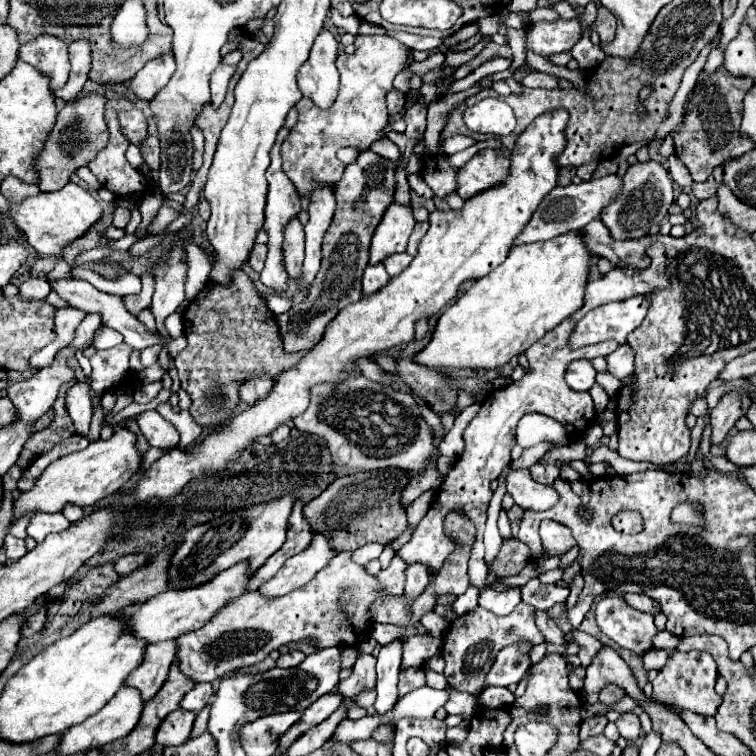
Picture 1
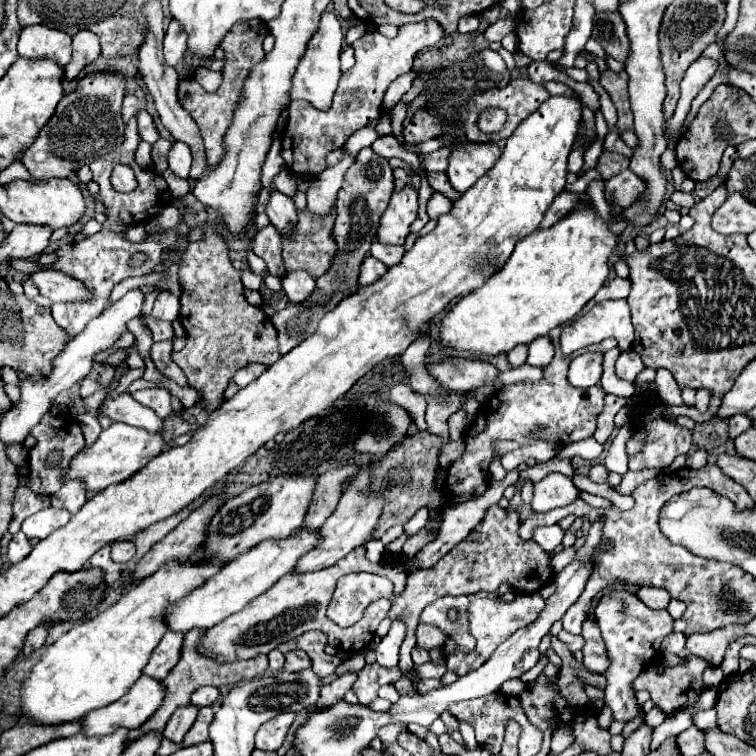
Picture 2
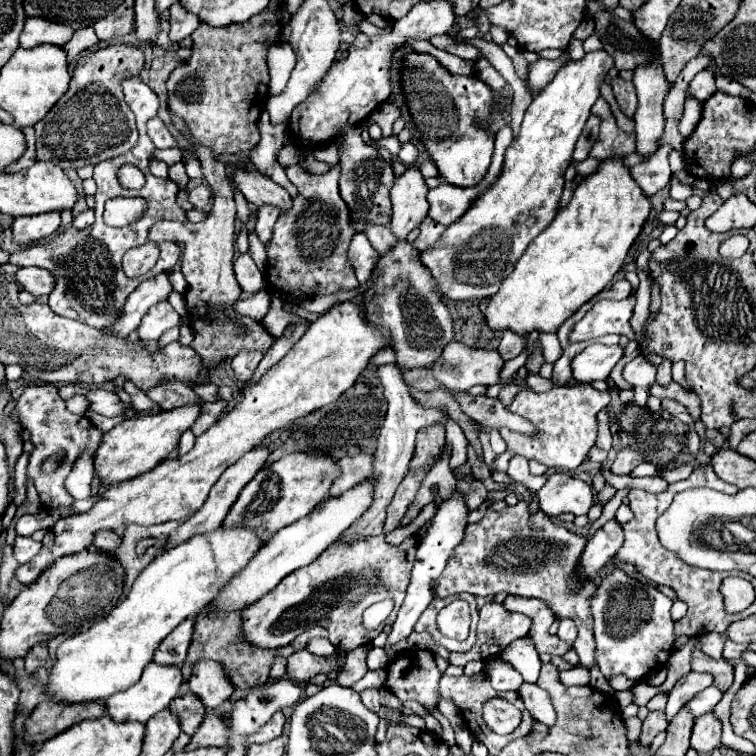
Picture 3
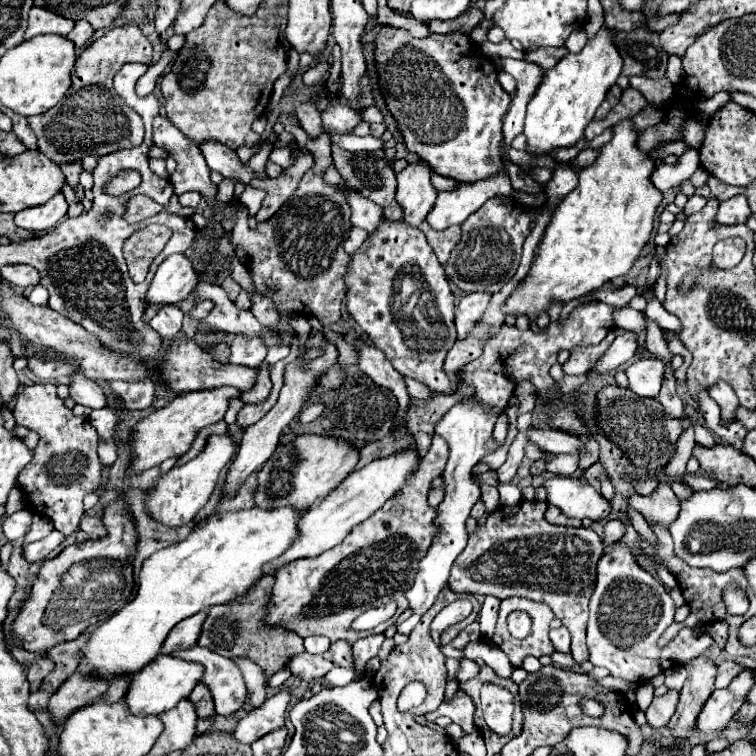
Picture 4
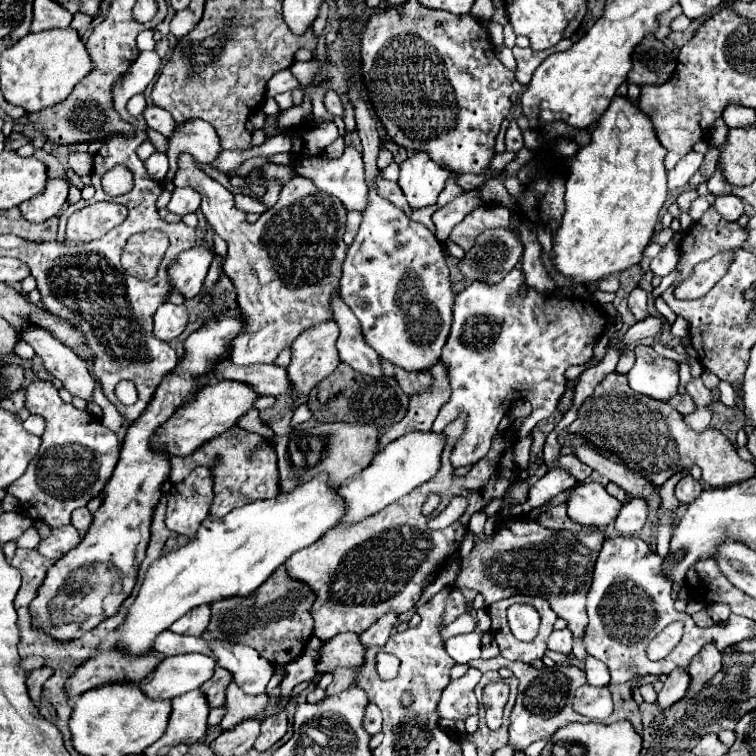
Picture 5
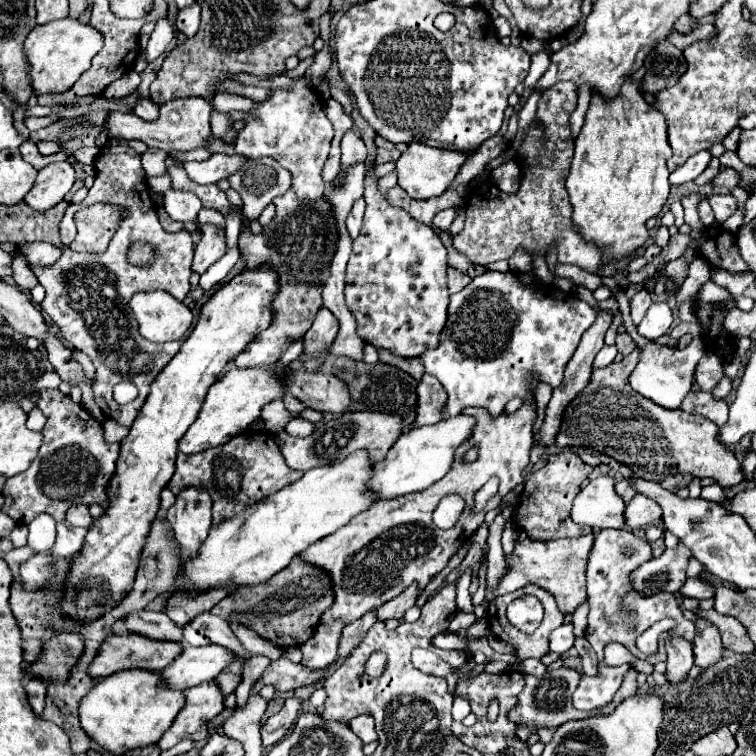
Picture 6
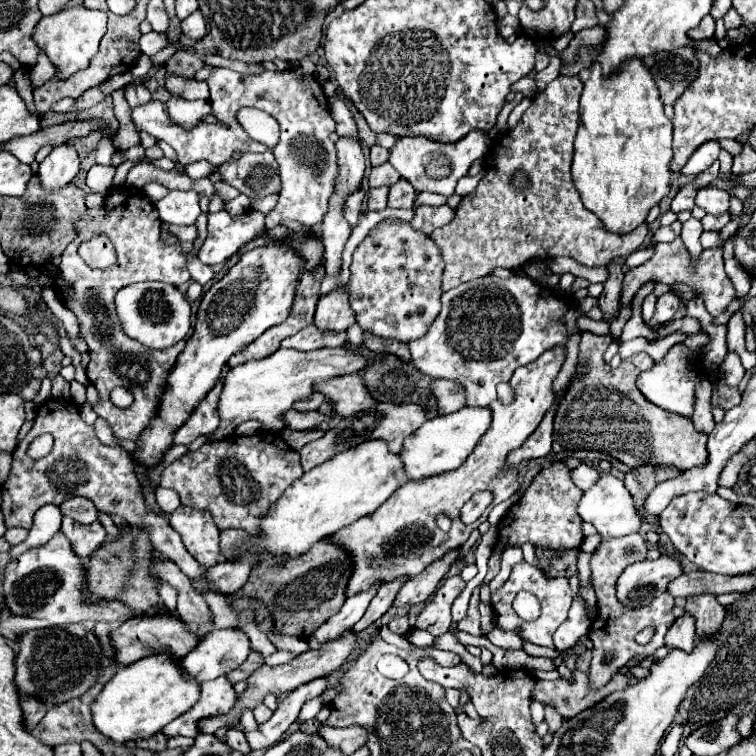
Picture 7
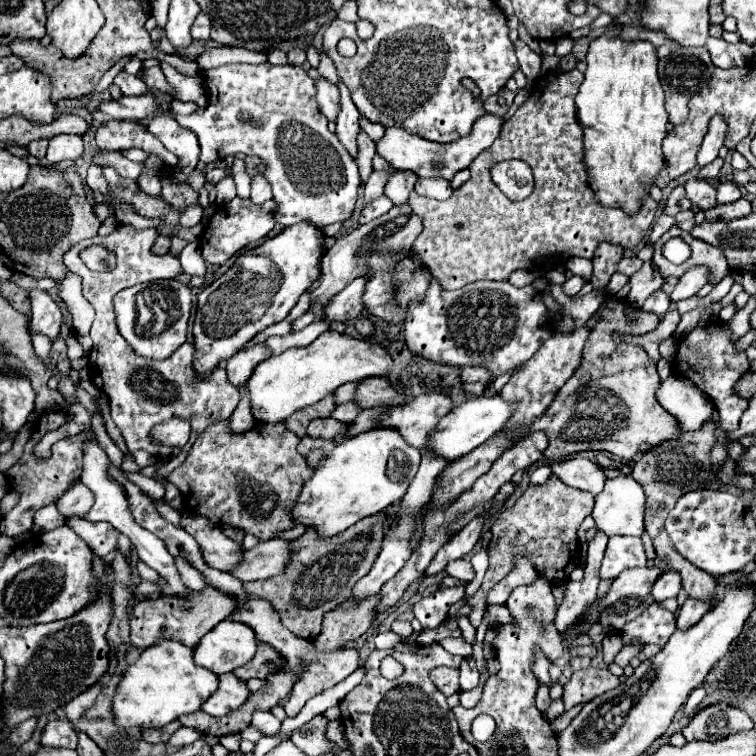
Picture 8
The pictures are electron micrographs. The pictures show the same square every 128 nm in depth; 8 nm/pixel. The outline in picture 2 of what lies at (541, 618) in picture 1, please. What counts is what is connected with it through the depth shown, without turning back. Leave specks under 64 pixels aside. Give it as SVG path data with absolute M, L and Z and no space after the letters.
M552 636L552 648L562 658L562 674L558 680L560 695L566 699L568 704L576 707L584 707L588 703L588 696L584 690L584 684L596 686L598 690L606 688L606 678L602 674L584 672L584 666L574 660L566 644L562 644L556 636Z

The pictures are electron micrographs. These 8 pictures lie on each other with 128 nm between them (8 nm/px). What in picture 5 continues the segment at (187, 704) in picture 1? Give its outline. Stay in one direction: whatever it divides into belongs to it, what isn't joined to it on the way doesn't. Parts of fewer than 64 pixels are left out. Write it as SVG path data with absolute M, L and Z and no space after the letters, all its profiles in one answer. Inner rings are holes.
M164 630L164 632L156 638L156 644L154 644L154 646L156 646L158 652L164 654L164 656L172 656L172 654L188 654L188 652L200 652L200 654L206 654L206 656L216 658L216 656L212 654L210 646L208 646L200 636L176 636L176 634L170 632L170 630ZM230 682L226 688L226 700L224 700L226 712L224 712L220 726L224 730L230 730L248 718L262 716L266 712L268 704L270 704L270 698L266 694L250 696L250 694L242 692L234 682Z

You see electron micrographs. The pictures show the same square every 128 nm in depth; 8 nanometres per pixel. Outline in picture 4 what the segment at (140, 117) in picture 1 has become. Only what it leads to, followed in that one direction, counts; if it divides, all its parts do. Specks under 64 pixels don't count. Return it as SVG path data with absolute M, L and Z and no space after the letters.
M156 116L152 132L154 132L154 144L164 148L178 162L176 172L170 176L174 192L180 196L184 192L196 190L208 200L208 206L214 210L216 186L210 180L210 168L206 166L200 148L192 140L188 140L176 126L172 126L168 118Z

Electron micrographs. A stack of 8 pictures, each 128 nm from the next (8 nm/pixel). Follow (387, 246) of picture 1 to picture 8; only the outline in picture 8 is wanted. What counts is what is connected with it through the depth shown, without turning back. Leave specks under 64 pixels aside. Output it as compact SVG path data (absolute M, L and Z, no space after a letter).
M486 114L482 116L472 132L468 136L464 136L464 140L456 140L452 144L438 144L438 142L428 142L420 136L414 136L402 128L386 128L384 138L376 144L376 152L394 168L394 170L410 170L414 172L418 178L444 178L444 180L452 180L456 172L464 170L470 166L470 162L484 152L484 148L490 148L492 142L496 140L498 132L502 128L502 116L494 116L494 114Z

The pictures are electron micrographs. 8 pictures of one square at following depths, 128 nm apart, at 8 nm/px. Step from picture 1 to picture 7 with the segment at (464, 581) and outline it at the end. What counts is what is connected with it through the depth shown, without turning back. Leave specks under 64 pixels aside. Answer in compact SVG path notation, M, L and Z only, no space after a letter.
M534 546L536 558L540 562L540 570L546 578L570 578L578 574L578 556L582 554L580 548L564 548L564 550L552 550L544 546Z

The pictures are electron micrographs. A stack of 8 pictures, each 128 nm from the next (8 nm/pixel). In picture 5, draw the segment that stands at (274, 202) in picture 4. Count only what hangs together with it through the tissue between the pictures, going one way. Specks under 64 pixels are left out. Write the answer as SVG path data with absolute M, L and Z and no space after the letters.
M236 194L236 196L234 196L234 200L236 200L236 206L238 206L238 208L242 208L242 210L246 210L246 212L262 214L262 212L266 212L266 210L268 210L260 200L256 200L256 198L248 196L248 194Z

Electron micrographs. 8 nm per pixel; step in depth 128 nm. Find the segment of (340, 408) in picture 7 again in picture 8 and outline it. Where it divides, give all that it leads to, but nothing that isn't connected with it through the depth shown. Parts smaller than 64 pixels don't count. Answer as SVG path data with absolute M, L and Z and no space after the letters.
M364 378L358 382L354 400L352 400L360 410L366 408L376 408L376 406L392 406L392 404L402 404L404 396L400 396L394 388L388 388L388 382L384 378Z

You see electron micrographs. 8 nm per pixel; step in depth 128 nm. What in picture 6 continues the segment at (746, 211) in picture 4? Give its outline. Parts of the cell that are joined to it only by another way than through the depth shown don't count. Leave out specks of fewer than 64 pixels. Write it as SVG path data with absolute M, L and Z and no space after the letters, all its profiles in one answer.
M716 194L716 196L710 196L708 202L716 214L716 222L720 222L720 224L738 210L736 198L732 194Z

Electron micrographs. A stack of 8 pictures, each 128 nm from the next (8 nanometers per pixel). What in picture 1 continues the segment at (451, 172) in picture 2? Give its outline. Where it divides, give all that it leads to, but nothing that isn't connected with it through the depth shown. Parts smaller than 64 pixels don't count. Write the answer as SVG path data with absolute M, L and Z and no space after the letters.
M482 150L466 166L460 168L458 194L464 200L470 200L484 190L504 184L508 174L510 174L510 160L506 160L504 152Z

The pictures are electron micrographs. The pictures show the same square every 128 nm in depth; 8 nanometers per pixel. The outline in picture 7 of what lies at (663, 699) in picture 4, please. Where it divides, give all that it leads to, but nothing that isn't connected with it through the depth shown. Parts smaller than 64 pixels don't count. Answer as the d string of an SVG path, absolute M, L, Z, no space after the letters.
M686 612L684 616L680 616L676 620L676 624L672 624L670 632L664 636L666 648L668 650L684 650L684 652L692 652L694 650L694 624L692 624L692 616Z

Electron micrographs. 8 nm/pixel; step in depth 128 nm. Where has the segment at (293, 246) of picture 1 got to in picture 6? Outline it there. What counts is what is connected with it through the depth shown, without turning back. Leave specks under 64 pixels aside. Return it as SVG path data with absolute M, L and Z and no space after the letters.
M192 98L192 100L172 100L164 106L160 106L160 118L154 122L140 120L136 114L122 114L122 112L110 112L106 130L108 136L124 136L124 140L142 140L150 148L160 148L170 154L176 152L188 152L196 148L206 148L210 140L210 102Z

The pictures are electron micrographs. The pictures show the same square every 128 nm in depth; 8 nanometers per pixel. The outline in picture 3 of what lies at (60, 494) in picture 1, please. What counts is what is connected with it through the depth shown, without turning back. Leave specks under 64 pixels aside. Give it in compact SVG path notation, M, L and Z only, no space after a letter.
M182 406L170 412L144 414L132 420L122 420L102 436L102 442L94 454L94 474L102 484L110 486L150 472L150 468L154 468L178 446L182 432L196 422L198 412L198 406Z

